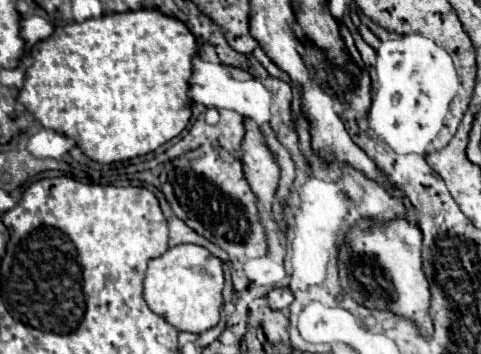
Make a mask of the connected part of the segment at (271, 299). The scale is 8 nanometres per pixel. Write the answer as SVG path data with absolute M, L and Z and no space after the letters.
M272 289L266 295L266 303L270 309L286 309L294 301L294 295L288 289Z

